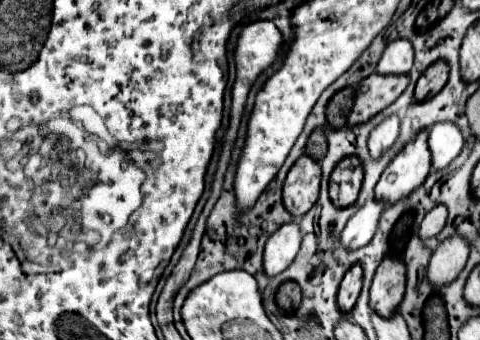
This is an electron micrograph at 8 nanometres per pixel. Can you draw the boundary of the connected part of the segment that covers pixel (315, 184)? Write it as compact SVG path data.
M301 156L289 170L283 186L283 204L293 216L303 216L311 210L319 196L321 166L311 156Z

